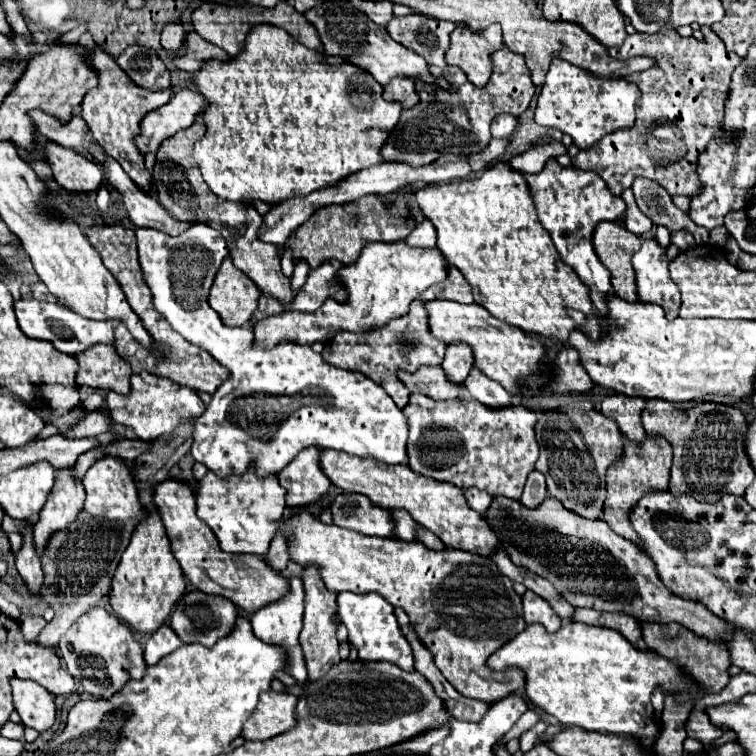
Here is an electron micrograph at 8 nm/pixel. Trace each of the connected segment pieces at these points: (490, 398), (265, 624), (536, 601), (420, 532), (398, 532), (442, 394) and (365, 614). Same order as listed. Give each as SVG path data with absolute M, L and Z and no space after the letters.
M473 368L465 380L465 388L469 390L469 394L473 398L477 398L479 402L499 408L499 406L507 406L511 402L511 394L497 384L495 380L483 376L483 372L479 372L477 368Z
M289 578L289 594L259 612L251 616L251 628L259 640L269 642L269 644L281 644L283 650L287 650L287 674L293 676L293 680L303 686L307 682L307 668L305 668L305 658L299 648L299 632L301 632L301 618L303 618L303 584L299 578Z
M531 590L523 596L523 616L527 624L541 624L547 632L557 632L561 628L561 618L553 612L549 602Z
M417 528L417 536L419 536L419 540L427 546L427 548L431 548L431 550L443 550L445 546L443 546L443 542L435 536L435 534L431 534L427 528Z
M393 510L391 516L393 516L393 524L395 524L391 538L399 538L399 540L413 542L415 540L417 522L409 516L409 512L407 510Z
M423 366L415 374L401 372L401 382L411 390L425 396L431 396L433 400L447 400L447 398L459 398L459 386L451 382L441 366Z
M341 592L337 596L337 614L347 626L349 642L357 646L361 660L383 660L383 662L393 662L407 672L415 670L411 646L397 626L393 606L387 600L383 600L379 594Z

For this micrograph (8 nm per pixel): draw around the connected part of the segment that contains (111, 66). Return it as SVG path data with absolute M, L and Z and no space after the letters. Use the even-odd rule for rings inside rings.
M93 48L91 50L91 64L95 64L95 72L99 72L99 84L97 88L93 88L91 92L87 92L87 96L83 98L81 104L81 116L93 136L93 142L99 144L107 156L115 158L123 170L127 172L127 176L145 192L149 194L153 190L153 182L149 172L145 170L145 156L139 152L139 148L135 146L135 136L141 132L139 124L143 120L143 116L163 104L169 102L171 98L171 90L165 92L149 92L143 90L139 86L135 86L129 76L117 66L117 62L107 56L103 50Z

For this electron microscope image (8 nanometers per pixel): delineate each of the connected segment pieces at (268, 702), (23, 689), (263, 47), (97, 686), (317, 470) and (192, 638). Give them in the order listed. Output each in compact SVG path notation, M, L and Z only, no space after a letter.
M261 692L259 704L247 724L241 728L245 740L269 740L277 734L287 732L295 724L297 696L287 692Z
M11 680L15 708L21 716L21 722L37 732L45 732L55 724L57 704L51 692L47 692L37 682L29 680Z
M253 26L251 32L247 34L245 40L245 50L231 58L229 62L219 62L219 60L207 60L207 64L203 64L203 68L195 74L195 86L197 90L209 100L209 106L203 114L205 118L205 126L207 126L207 134L195 144L195 162L203 172L203 180L207 182L207 186L211 188L211 192L221 198L221 200L229 200L229 202L267 202L271 206L293 198L293 196L301 196L301 194L309 194L327 186L337 186L339 180L367 168L367 166L375 166L383 162L381 156L381 148L387 140L387 136L391 134L391 130L395 128L395 122L399 122L401 116L401 106L397 102L387 102L383 98L383 88L375 82L375 78L369 72L363 72L357 66L351 66L347 62L343 62L341 58L335 56L325 56L319 54L315 50L305 48L303 44L299 44L295 38L291 38L283 28L277 26Z
M93 608L79 616L59 640L57 648L69 674L83 684L85 692L103 700L115 696L115 692L119 692L127 680L141 680L147 670L143 646L133 638L131 628L125 628L125 624L105 608Z
M305 448L277 474L279 484L287 490L289 508L305 508L327 494L331 482L319 466L319 454L319 448Z
M203 594L203 600L181 600L169 618L169 626L185 644L197 642L211 648L235 628L235 618L237 608L231 600L221 598L217 604L213 596Z

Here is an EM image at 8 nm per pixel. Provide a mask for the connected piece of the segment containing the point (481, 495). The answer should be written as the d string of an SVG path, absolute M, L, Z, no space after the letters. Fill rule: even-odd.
M467 488L467 490L463 490L465 492L465 496L467 496L467 502L469 502L469 506L473 508L473 510L477 510L477 512L487 512L487 508L491 506L491 500L493 500L493 496L491 494L487 494L487 492L483 492L483 490L477 490L477 488Z

